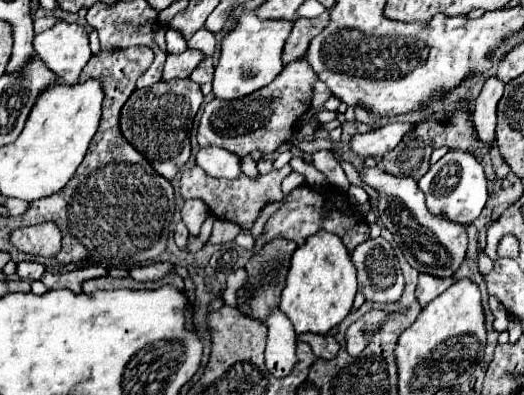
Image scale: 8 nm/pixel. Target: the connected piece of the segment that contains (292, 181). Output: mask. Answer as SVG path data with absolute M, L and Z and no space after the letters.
M291 172L291 174L283 180L281 187L283 187L282 189L285 194L289 194L289 192L291 192L293 188L297 188L301 182L305 182L305 176L303 176L303 174L297 174L297 172Z

